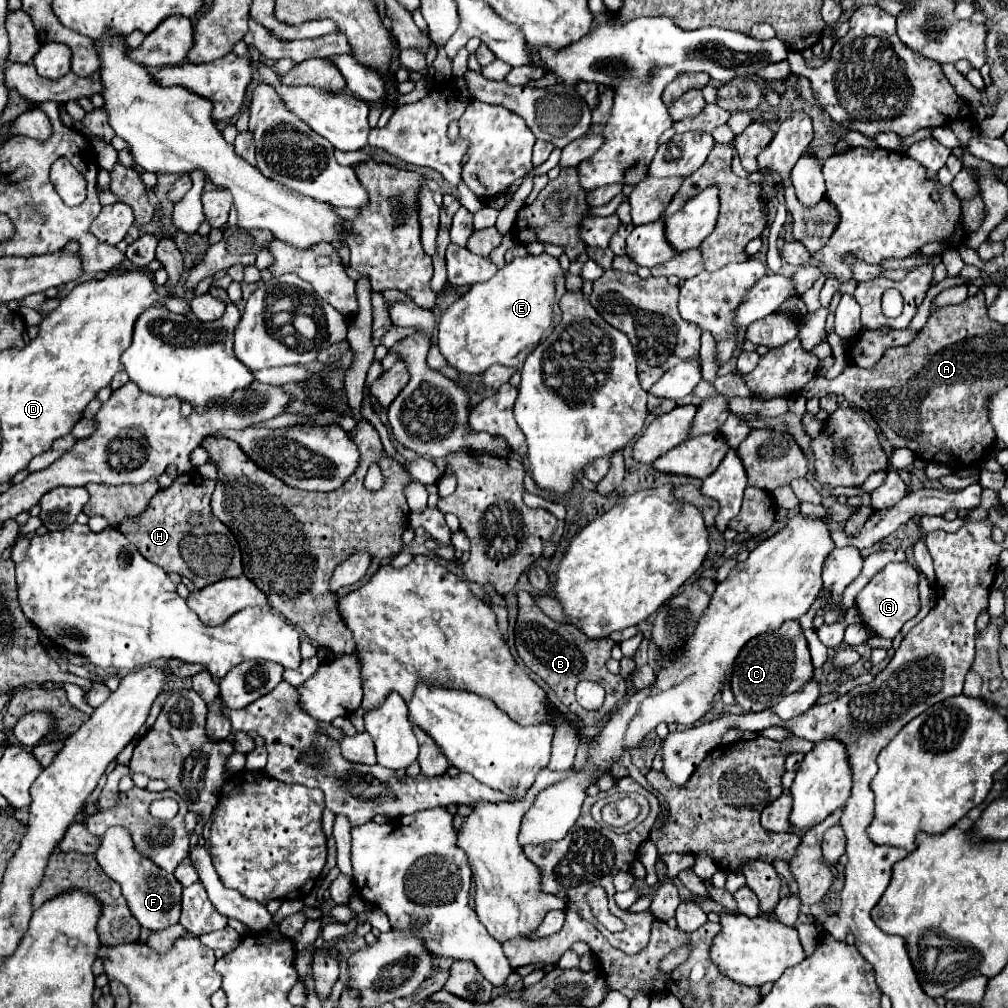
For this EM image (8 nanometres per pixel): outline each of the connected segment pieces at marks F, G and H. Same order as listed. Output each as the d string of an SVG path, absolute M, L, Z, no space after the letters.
M120 826L110 828L102 836L102 844L96 852L96 860L104 868L104 872L116 884L120 884L122 894L126 898L126 904L142 928L164 930L164 928L178 922L178 918L180 918L180 894L182 894L180 882L172 874L162 872L158 866L154 866L142 854L138 854L134 850L134 844L132 844L128 830L120 828Z
M890 562L884 566L856 596L856 604L862 616L862 622L870 626L876 636L894 638L902 626L920 612L918 598L918 572L908 562Z
M198 472L182 474L170 488L158 490L148 510L138 520L122 524L126 538L146 560L158 564L168 574L176 572L190 578L196 588L214 584L222 578L242 576L242 556L238 542L210 510L214 486L214 480L202 478Z

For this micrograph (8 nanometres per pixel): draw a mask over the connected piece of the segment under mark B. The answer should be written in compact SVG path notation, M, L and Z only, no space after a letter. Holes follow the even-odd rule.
M524 590L518 592L518 620L514 626L514 636L516 636L516 652L522 658L522 662L526 664L526 668L536 672L556 692L556 696L570 708L570 712L576 714L576 718L580 720L582 726L598 724L604 716L608 716L624 700L626 680L616 674L610 674L606 670L606 660L610 658L614 640L610 640L610 638L590 640L578 628L554 622L534 604L532 596ZM580 680L592 680L592 682L598 682L604 686L606 700L600 710L588 712L576 702L574 690Z

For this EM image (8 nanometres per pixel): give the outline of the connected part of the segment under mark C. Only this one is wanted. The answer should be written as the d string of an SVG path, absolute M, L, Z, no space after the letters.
M788 620L776 632L760 634L760 638L754 638L742 648L732 674L732 692L736 696L736 704L744 712L760 712L776 706L776 702L784 696L800 690L804 682L812 678L812 672L814 668L802 626L798 620Z

